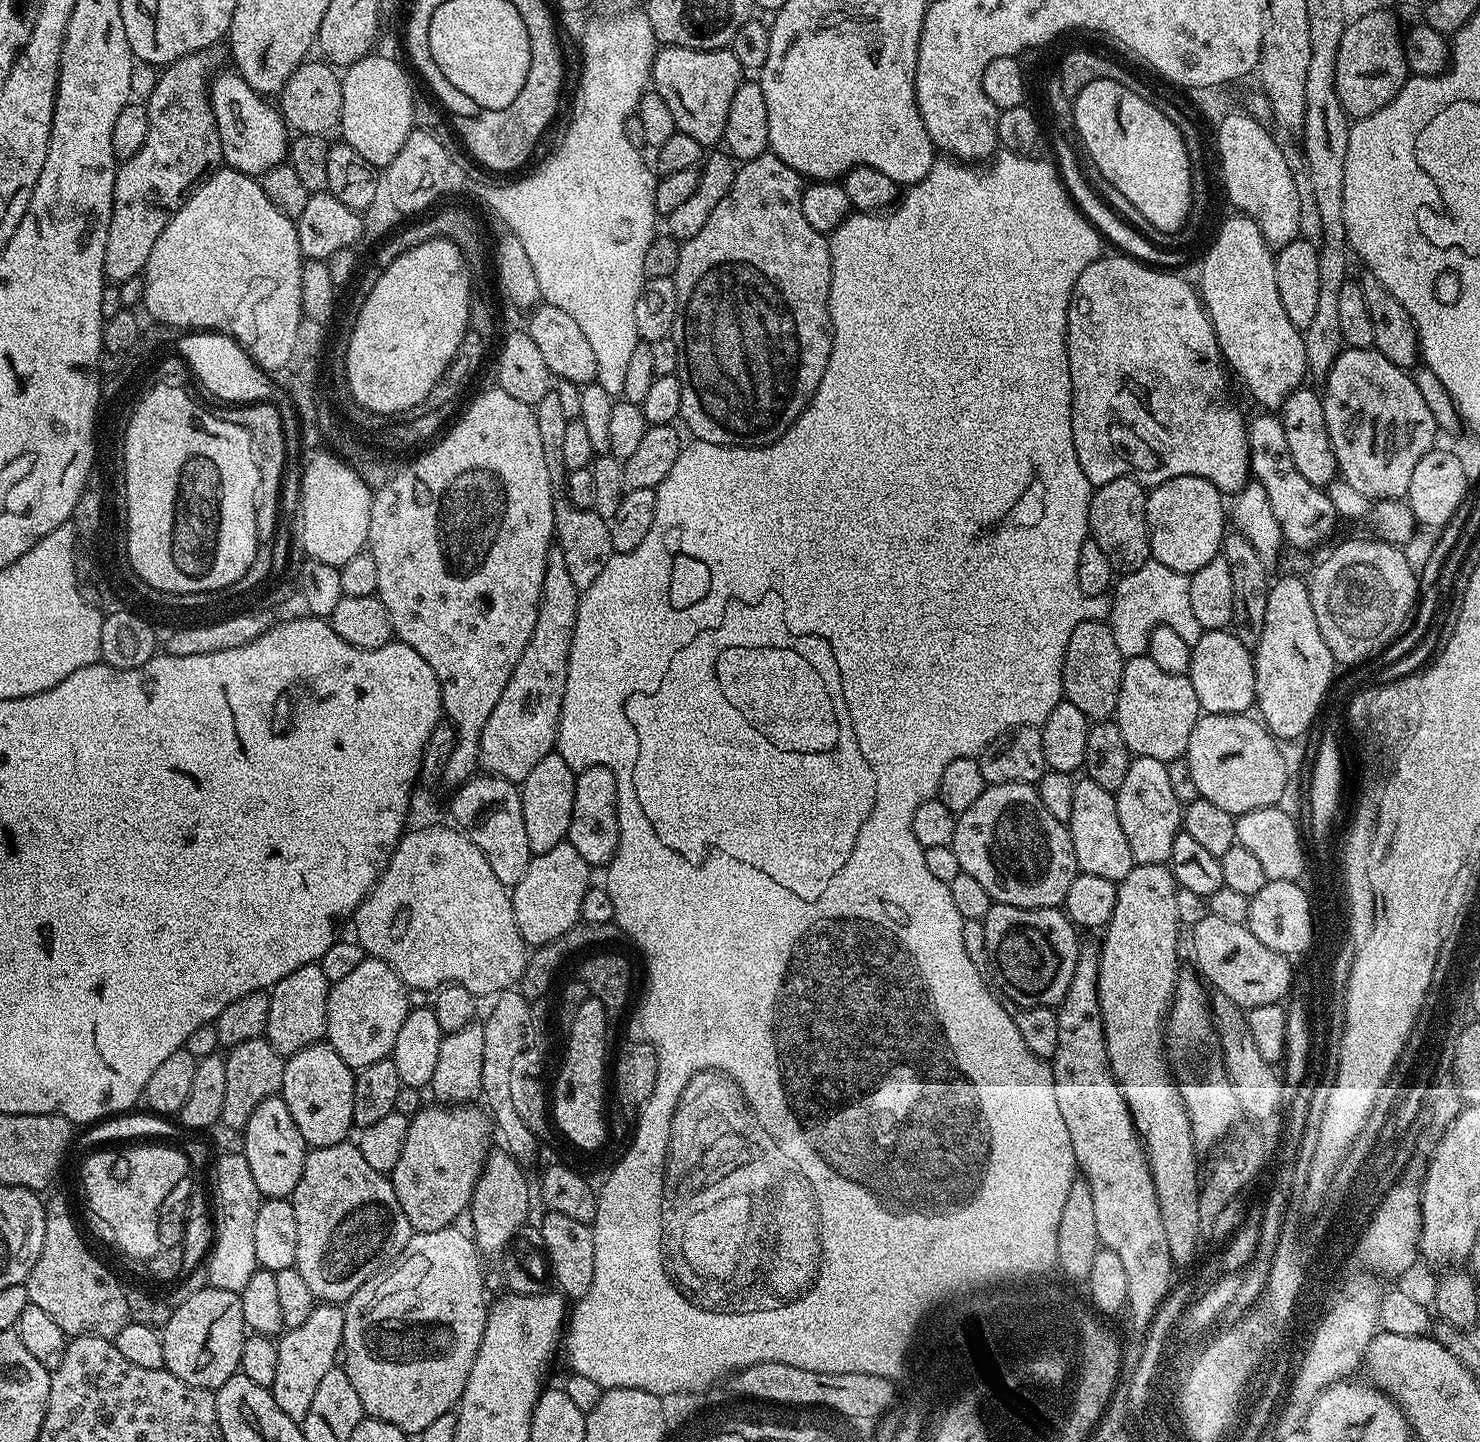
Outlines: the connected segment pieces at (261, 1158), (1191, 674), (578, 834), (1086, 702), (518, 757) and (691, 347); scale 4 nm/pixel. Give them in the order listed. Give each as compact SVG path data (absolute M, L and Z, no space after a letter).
M277 1094L258 1102L258 1106L254 1106L254 1114L250 1114L250 1118L244 1123L242 1135L242 1151L261 1197L270 1200L291 1197L302 1178L302 1166L310 1149L302 1138L302 1130L298 1130L284 1097Z
M1204 630L1196 644L1192 645L1192 657L1186 675L1194 686L1194 694L1198 694L1201 709L1209 716L1239 716L1247 713L1255 705L1256 662L1253 653L1231 630Z
M604 764L598 766L590 766L589 768L583 768L581 772L576 773L576 785L574 786L574 810L570 814L570 830L568 831L567 843L574 846L574 850L578 850L578 854L582 854L582 858L586 858L586 862L590 866L606 866L614 858L614 854L618 850L618 838L620 837L620 827L618 826L618 813L616 813L616 779L611 770L609 770Z
M1083 620L1074 626L1064 655L1064 694L1089 721L1107 720L1115 717L1118 694L1122 682L1125 658L1114 644L1109 625L1102 620Z
M553 546L548 552L546 574L542 578L538 622L534 622L530 642L526 642L526 650L522 650L522 658L518 658L518 666L514 666L514 674L510 674L510 682L506 682L506 690L502 690L502 698L498 698L498 706L494 706L490 718L486 718L486 726L482 726L479 767L487 775L501 776L502 779L519 785L526 774L530 774L530 770L534 770L534 766L546 758L546 754L554 751L556 727L560 721L560 707L564 701L564 687L568 677L568 651L578 614L580 593L581 589L576 588L570 579L570 566L566 566L562 550L559 546Z
M771 150L753 160L745 160L737 167L734 186L730 186L726 198L722 198L722 202L714 206L706 226L702 226L702 230L698 230L694 238L683 241L680 245L680 257L674 273L678 290L674 339L678 350L678 375L682 386L679 419L684 420L685 426L697 440L739 448L765 448L782 438L788 427L802 415L822 382L822 374L826 374L826 366L832 353L832 319L828 309L832 255L828 249L829 237L814 230L814 226L810 226L810 222L806 222L802 214L802 194L805 187L802 177L790 166L786 166L786 162L782 162L782 158L775 156Z

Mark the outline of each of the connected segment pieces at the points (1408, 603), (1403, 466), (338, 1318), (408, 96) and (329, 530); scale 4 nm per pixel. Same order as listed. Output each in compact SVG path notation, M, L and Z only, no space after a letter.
M1371 539L1342 541L1317 566L1308 584L1318 630L1322 630L1322 638L1340 666L1356 664L1390 643L1396 631L1398 636L1405 627L1418 599L1418 572L1404 557L1405 549Z
M1345 347L1322 381L1322 399L1339 479L1371 501L1403 501L1410 490L1410 478L1414 475L1414 466L1418 466L1418 458L1434 447L1438 437L1434 414L1430 414L1411 375L1374 347Z
M320 1302L313 1308L310 1318L302 1322L302 1326L287 1329L278 1340L278 1371L271 1386L274 1402L278 1402L278 1410L286 1414L286 1418L302 1422L310 1410L310 1401L314 1399L318 1385L322 1383L326 1370L337 1367L338 1357L344 1343L344 1309L336 1302Z
M369 54L363 56L358 62L349 64L343 73L340 85L342 86L342 114L338 132L341 132L343 143L354 146L366 162L370 162L377 170L387 169L394 158L398 158L398 150L406 142L406 138L414 131L414 93L404 68L396 60L388 56L376 56Z
M328 450L317 451L312 461L305 463L302 468L300 485L304 488L304 501L301 506L304 511L298 514L300 521L300 540L304 543L304 556L309 560L326 562L337 566L350 562L354 554L365 551L370 530L370 506L374 495L373 489L369 488L366 481L360 477L340 456Z

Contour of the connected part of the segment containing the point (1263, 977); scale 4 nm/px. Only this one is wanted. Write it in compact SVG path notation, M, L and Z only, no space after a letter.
M1208 912L1202 920L1190 928L1190 934L1192 934L1194 958L1205 976L1203 979L1209 985L1212 983L1213 989L1228 997L1237 1007L1247 1010L1258 1006L1279 1004L1293 991L1294 973L1292 974L1292 968L1288 965L1291 964L1289 957L1278 954L1270 950L1270 946L1258 942L1258 938L1254 938L1253 932L1245 923L1223 921L1222 918Z

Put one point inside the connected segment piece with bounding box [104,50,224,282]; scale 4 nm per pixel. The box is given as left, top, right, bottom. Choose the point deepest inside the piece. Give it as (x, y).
(182, 148)

